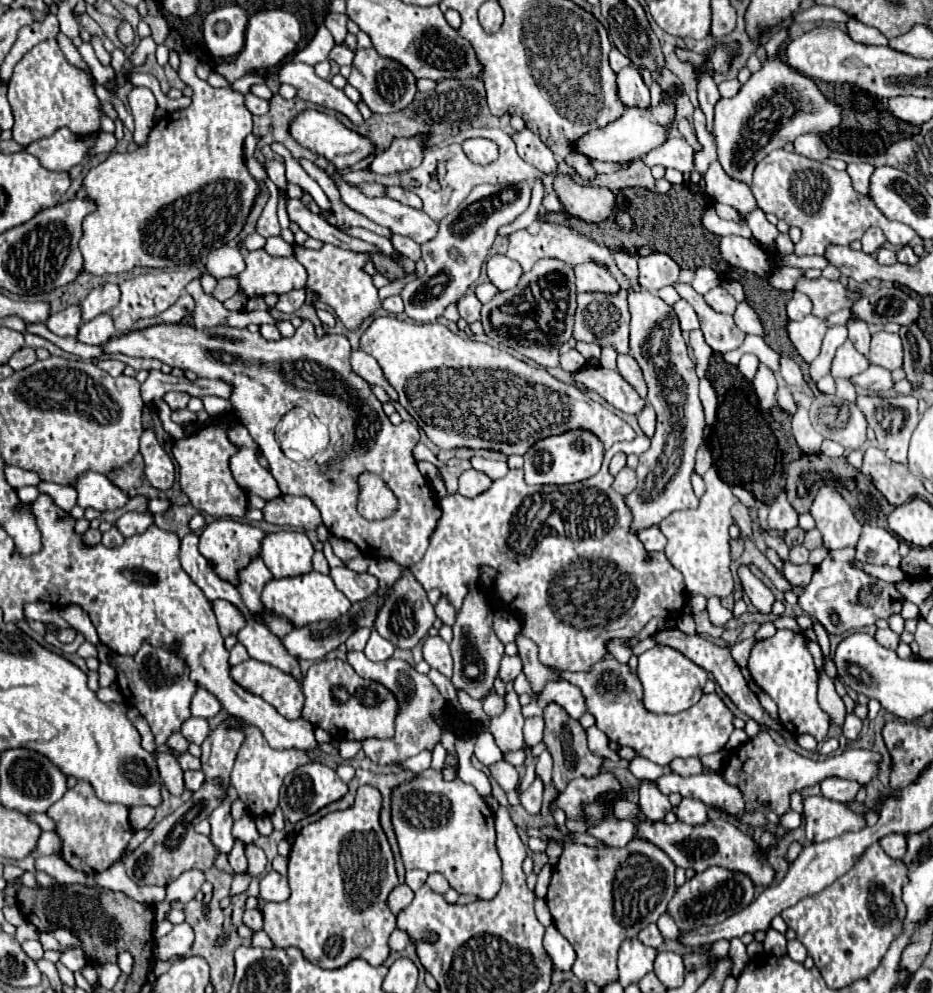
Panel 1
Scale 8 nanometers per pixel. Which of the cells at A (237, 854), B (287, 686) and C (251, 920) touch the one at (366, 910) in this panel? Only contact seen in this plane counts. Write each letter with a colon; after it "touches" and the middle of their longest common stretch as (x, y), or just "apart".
A: apart
B: apart
C: touches (263, 918)

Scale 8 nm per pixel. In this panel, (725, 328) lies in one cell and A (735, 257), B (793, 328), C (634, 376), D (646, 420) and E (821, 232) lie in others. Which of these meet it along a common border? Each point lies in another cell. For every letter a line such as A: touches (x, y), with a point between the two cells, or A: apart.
A: apart
B: apart
C: apart
D: apart
E: apart

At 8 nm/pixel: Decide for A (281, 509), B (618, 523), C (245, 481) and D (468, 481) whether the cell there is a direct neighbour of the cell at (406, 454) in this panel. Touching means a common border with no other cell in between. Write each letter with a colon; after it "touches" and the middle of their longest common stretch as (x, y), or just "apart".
A: touches (310, 499)
B: touches (430, 536)
C: touches (247, 430)
D: apart

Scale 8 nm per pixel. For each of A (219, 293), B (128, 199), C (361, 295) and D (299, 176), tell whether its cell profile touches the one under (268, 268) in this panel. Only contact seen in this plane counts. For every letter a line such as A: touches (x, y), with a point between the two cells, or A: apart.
A: touches (238, 283)
B: apart
C: touches (304, 269)
D: apart

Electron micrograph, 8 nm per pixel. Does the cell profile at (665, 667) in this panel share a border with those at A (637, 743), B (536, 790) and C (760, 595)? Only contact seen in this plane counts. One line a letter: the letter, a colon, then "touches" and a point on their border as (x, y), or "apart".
A: touches (664, 712)
B: apart
C: apart

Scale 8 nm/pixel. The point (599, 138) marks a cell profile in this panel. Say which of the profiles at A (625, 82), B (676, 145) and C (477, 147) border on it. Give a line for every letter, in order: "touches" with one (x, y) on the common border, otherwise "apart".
A: touches (638, 107)
B: touches (655, 147)
C: apart

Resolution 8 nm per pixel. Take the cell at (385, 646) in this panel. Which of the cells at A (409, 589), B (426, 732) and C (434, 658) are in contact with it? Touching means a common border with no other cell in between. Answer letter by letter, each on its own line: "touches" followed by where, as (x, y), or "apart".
A: touches (384, 637)
B: touches (372, 660)
C: apart

